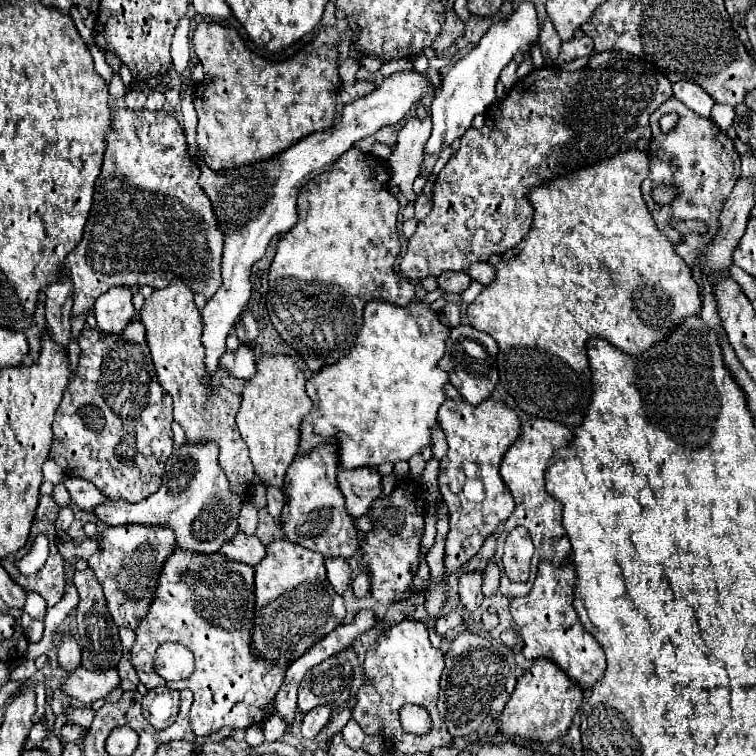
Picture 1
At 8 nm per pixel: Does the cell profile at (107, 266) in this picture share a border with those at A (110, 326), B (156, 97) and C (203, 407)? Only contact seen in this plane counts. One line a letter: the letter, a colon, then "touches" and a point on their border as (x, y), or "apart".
A: touches (109, 290)
B: touches (152, 109)
C: touches (177, 279)

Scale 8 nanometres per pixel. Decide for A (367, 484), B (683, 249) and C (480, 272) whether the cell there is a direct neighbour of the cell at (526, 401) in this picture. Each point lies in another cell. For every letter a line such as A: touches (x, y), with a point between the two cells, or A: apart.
A: apart
B: touches (655, 222)
C: touches (493, 278)

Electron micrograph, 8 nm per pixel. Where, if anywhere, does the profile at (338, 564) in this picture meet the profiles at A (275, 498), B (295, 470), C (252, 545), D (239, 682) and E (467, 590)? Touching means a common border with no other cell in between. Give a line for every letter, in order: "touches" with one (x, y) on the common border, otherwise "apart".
A: apart
B: touches (336, 556)
C: apart
D: apart
E: apart

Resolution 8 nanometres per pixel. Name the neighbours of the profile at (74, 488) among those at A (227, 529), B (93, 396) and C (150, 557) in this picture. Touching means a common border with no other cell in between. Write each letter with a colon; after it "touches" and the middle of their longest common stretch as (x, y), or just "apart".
A: touches (99, 503)
B: touches (90, 482)
C: apart

